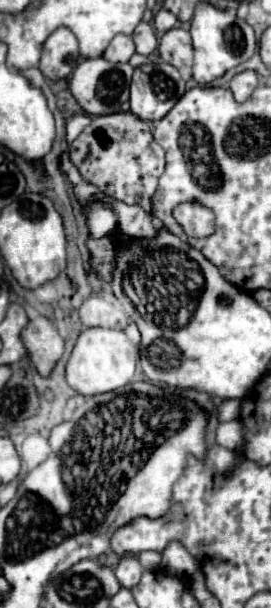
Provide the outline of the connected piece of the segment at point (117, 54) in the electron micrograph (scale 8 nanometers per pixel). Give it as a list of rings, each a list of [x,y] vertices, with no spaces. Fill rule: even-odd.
[[[116,35],[110,41],[110,47],[104,51],[104,59],[110,59],[112,63],[122,63],[122,61],[130,61],[130,57],[136,53],[134,41],[130,35]]]

